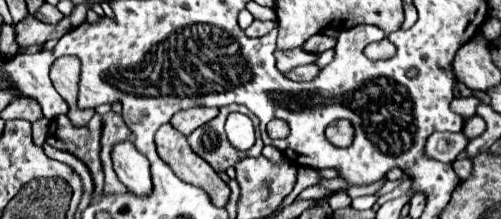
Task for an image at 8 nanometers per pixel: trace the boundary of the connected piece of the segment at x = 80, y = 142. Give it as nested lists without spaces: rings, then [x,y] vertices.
[[[60,114],[50,122],[50,132],[46,140],[52,148],[70,152],[88,166],[94,180],[94,198],[102,196],[104,186],[104,172],[98,158],[100,132],[102,120],[98,114],[94,114],[86,126],[74,126],[66,114]]]

